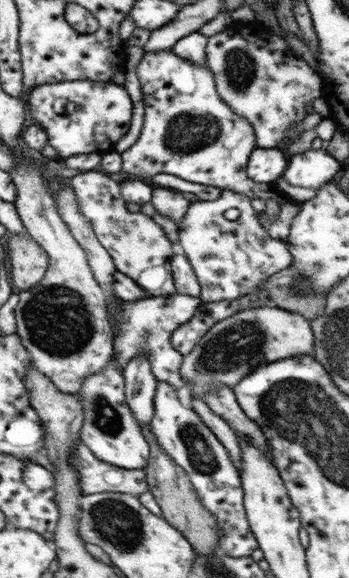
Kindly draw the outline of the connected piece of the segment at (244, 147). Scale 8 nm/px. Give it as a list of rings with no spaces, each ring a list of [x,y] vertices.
[[[162,49],[145,52],[135,71],[144,95],[144,124],[135,144],[121,154],[122,172],[141,178],[167,173],[199,185],[211,185],[222,191],[239,193],[251,200],[271,199],[280,205],[297,203],[278,187],[257,183],[246,175],[249,157],[257,148],[254,129],[220,98],[215,77],[207,65],[187,61],[171,49]]]

